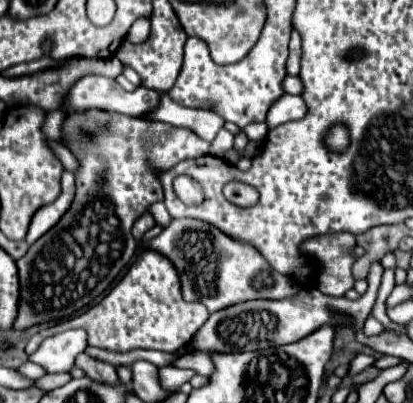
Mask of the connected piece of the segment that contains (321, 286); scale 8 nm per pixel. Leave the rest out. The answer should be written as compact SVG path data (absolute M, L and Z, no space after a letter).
M332 232L330 236L314 236L302 242L302 254L321 261L322 272L317 277L317 288L326 296L344 296L354 288L354 276L350 272L354 258L350 248L356 244L356 236L348 232Z

